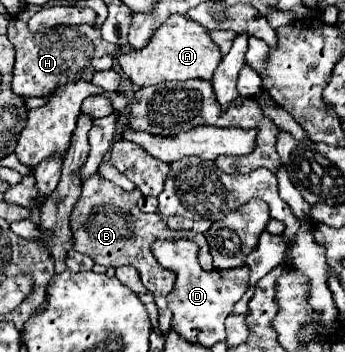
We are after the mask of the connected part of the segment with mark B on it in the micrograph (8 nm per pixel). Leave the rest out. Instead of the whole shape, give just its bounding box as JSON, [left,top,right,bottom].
[71,173,213,295]

